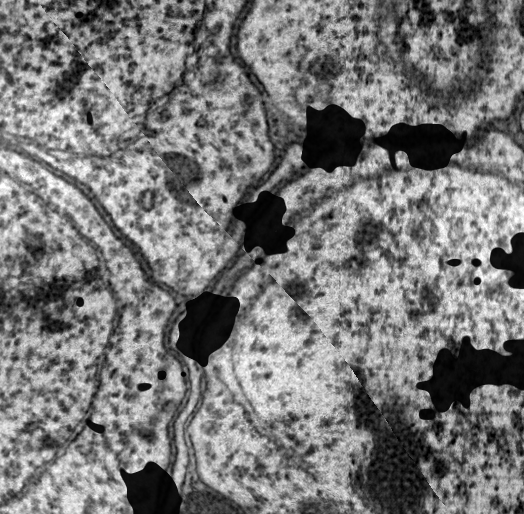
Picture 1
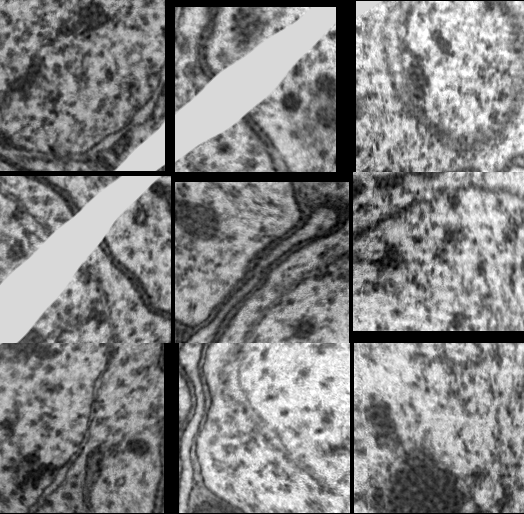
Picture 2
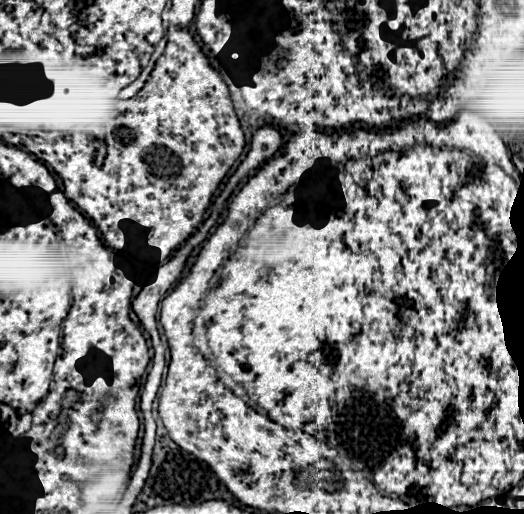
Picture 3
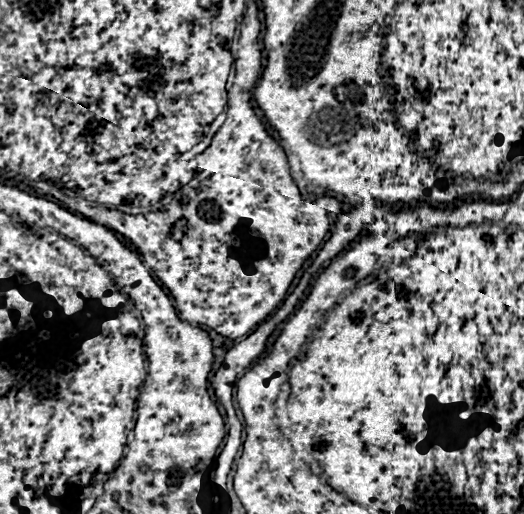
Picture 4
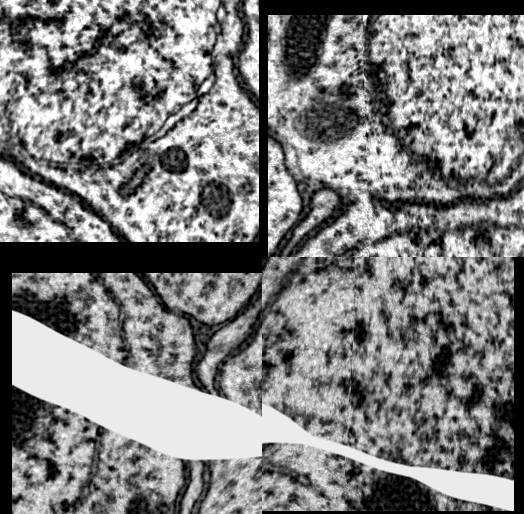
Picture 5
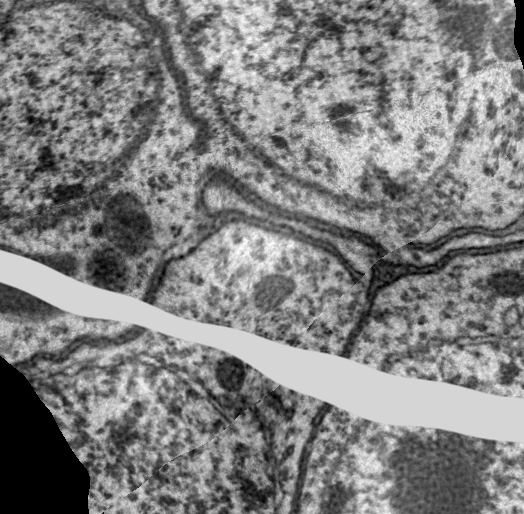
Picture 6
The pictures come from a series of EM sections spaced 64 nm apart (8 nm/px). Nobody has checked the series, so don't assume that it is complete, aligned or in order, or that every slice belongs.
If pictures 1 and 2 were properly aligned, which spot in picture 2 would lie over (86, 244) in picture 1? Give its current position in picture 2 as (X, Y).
(88, 275)

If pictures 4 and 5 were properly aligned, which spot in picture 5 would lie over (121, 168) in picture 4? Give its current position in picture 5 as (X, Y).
(85, 118)

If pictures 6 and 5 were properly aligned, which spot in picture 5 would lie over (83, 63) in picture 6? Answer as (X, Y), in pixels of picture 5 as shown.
(488, 115)

